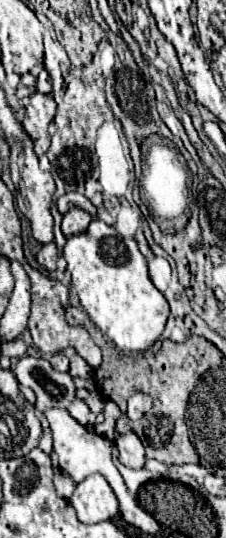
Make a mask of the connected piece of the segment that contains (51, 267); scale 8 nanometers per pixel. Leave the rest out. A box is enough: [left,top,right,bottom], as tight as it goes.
[36,242,58,272]

